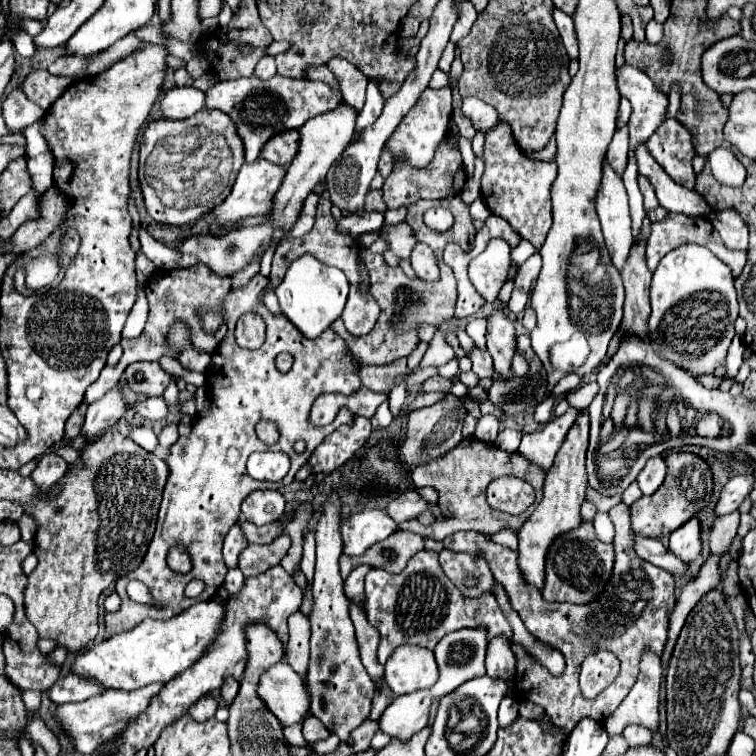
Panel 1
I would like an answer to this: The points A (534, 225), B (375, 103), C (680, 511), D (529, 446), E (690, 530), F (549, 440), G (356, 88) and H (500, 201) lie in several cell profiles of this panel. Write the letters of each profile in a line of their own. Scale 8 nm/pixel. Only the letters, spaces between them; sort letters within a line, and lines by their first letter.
A H
B
C
D F
E
G

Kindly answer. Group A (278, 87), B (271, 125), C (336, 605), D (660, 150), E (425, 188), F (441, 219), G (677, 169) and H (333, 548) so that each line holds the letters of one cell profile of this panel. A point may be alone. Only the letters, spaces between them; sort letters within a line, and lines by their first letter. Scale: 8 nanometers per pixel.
A B
C H
D G
E
F

